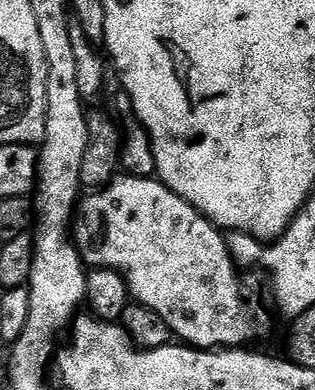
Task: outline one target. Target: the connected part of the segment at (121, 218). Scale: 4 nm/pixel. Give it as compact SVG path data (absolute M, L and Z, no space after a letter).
M115 177L109 186L99 189L97 192L87 193L85 197L81 199L80 209L77 211L76 218L77 222L73 227L72 233L74 243L78 245L78 251L82 254L83 263L90 268L107 266L108 268L121 272L126 278L126 283L130 286L133 301L139 306L146 306L152 312L156 312L156 316L160 316L160 320L164 320L168 324L170 333L175 339L181 340L187 346L193 346L200 350L242 348L247 344L253 343L250 341L261 332L262 326L258 323L258 318L254 315L254 310L250 307L249 300L242 295L242 282L238 279L240 270L233 256L228 252L223 231L215 226L213 222L209 222L192 204L185 202L179 194L169 190L157 177Z

